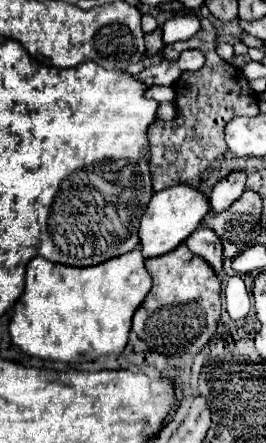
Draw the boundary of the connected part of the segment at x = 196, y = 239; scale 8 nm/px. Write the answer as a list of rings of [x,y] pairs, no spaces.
[[[206,226],[196,228],[196,232],[192,232],[192,236],[188,236],[188,240],[184,242],[196,256],[202,256],[216,274],[222,274],[222,244],[220,238]]]

